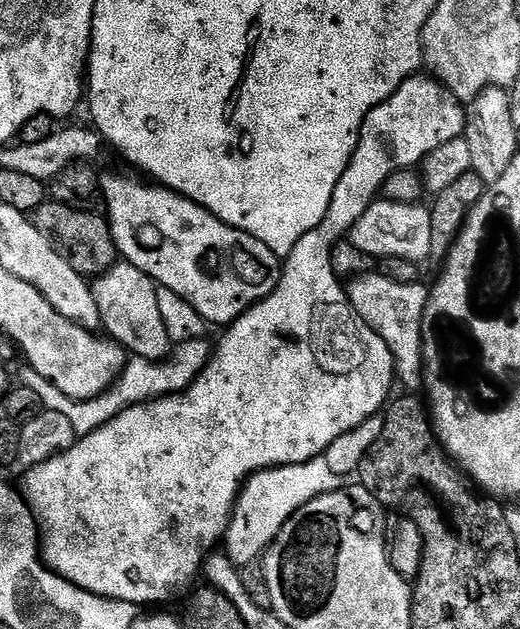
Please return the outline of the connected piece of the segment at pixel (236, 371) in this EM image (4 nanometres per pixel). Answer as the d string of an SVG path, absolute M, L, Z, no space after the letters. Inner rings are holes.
M417 75L411 77L408 81L402 83L402 87L398 87L398 91L394 91L394 95L390 95L390 99L386 99L378 107L374 107L374 111L370 111L370 115L366 115L366 119L362 123L360 128L360 138L358 139L358 147L354 151L354 155L350 159L350 163L346 167L346 171L342 171L342 179L338 179L338 187L334 187L334 199L330 199L330 207L326 211L326 215L322 219L322 223L318 223L318 227L314 227L314 231L306 231L306 235L302 235L302 239L298 239L298 243L294 243L294 251L290 251L283 258L282 268L280 271L280 278L278 283L274 287L274 291L270 295L266 295L266 299L262 299L254 307L250 307L239 317L237 321L233 321L231 325L227 326L223 330L224 338L221 339L220 345L215 346L212 358L208 360L208 365L198 375L198 379L194 379L194 383L190 383L190 387L184 390L183 393L171 393L168 397L154 398L152 401L142 402L140 405L130 406L112 419L106 422L104 426L98 427L93 433L88 433L81 436L74 444L67 449L64 453L60 453L56 457L50 458L46 463L41 465L31 466L27 470L28 473L24 477L24 489L22 488L22 496L25 501L28 502L32 516L38 526L38 537L42 542L42 560L48 568L54 570L58 576L64 577L68 581L73 581L78 587L82 587L86 591L90 591L94 595L99 597L108 597L112 601L125 601L131 605L137 607L156 607L159 601L168 601L175 593L180 593L192 580L195 579L196 573L198 574L203 570L204 562L206 558L217 548L218 542L223 538L224 533L228 530L228 520L232 518L232 506L236 503L236 498L239 497L241 489L244 488L244 482L252 477L262 469L276 469L280 465L297 465L298 463L306 463L307 461L313 461L315 457L319 457L327 451L330 447L330 443L334 443L334 439L342 439L342 435L346 435L346 431L354 431L354 427L358 427L362 423L366 423L366 419L377 416L389 404L390 396L388 392L391 391L392 385L394 386L394 370L392 368L392 356L390 355L390 347L386 347L386 343L378 336L372 328L360 318L354 311L354 307L348 301L348 295L345 286L342 284L341 278L334 271L332 266L332 248L338 244L339 241L345 240L351 234L354 223L358 223L358 219L362 219L362 215L366 215L366 211L370 208L373 201L377 200L381 196L386 179L390 175L394 175L394 171L402 171L403 169L410 169L419 166L430 155L430 151L435 151L437 147L442 147L442 143L450 143L450 139L458 139L464 136L465 128L465 106L446 88L445 85L440 84L435 77L431 75Z

